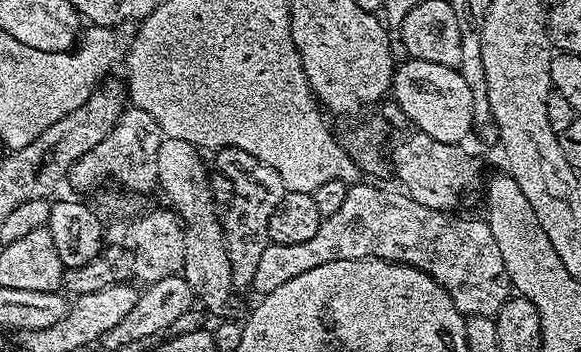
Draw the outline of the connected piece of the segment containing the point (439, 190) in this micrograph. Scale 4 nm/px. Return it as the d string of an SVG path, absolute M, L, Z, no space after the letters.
M420 132L408 133L400 137L394 147L394 177L413 200L434 210L454 211L463 194L469 193L479 182L479 162L470 158L463 148L459 144L442 143Z

